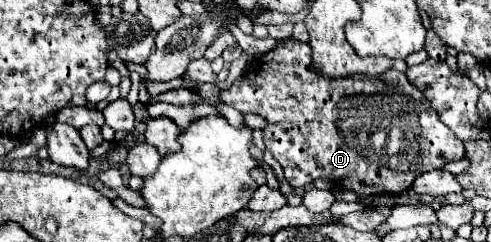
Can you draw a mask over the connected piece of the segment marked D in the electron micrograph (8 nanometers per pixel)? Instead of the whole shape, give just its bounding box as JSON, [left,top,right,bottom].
[218,39,464,195]

